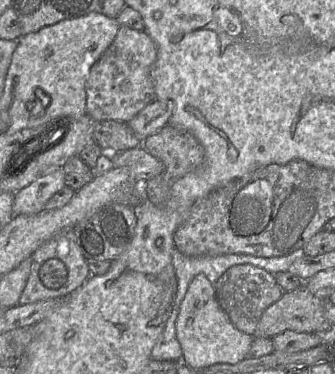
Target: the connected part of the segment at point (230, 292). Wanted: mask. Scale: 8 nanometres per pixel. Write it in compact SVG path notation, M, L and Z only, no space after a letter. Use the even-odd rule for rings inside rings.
M238 264L227 269L216 281L215 292L221 308L232 324L249 335L254 334L265 309L284 293L276 282L275 275L251 264Z

